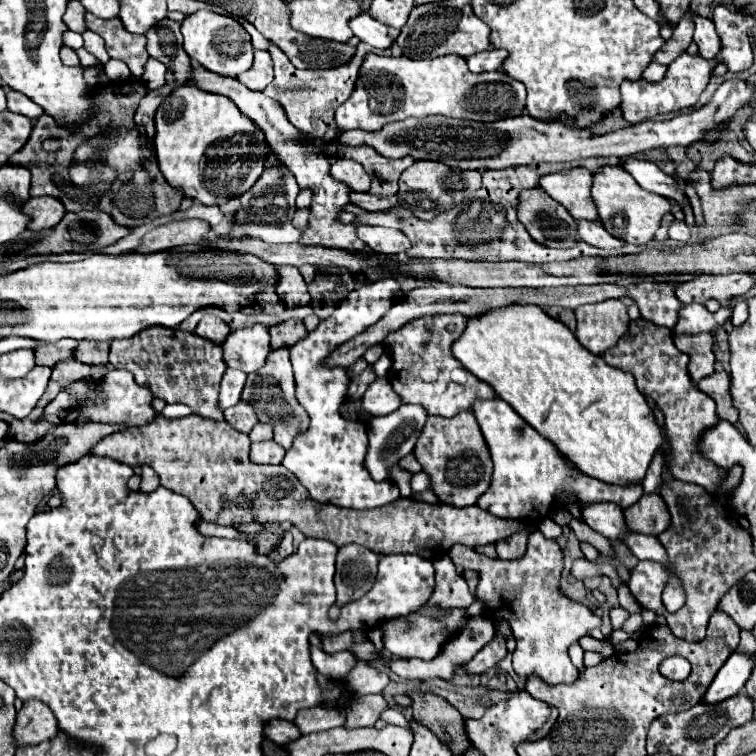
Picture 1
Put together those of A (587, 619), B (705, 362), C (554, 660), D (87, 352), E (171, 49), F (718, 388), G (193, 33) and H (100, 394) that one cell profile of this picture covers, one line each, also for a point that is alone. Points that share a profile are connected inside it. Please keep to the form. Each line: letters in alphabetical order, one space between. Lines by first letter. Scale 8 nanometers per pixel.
A C
B
D
E
F
G
H

